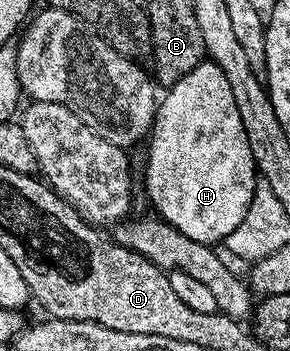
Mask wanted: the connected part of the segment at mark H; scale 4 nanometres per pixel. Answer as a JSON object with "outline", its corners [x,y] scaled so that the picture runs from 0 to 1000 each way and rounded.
{"outline":[[[686,179],[655,197],[655,208],[641,208],[641,219],[628,219],[628,231],[562,262],[507,407],[510,470],[497,493],[497,533],[538,598],[528,604],[614,652],[614,664],[655,675],[655,687],[769,695],[776,675],[834,641],[848,595],[862,595],[890,490],[876,436],[862,436],[862,402],[848,402],[848,368],[834,368],[834,333],[821,333],[807,262],[779,231],[779,208],[766,208],[745,179]]]}

